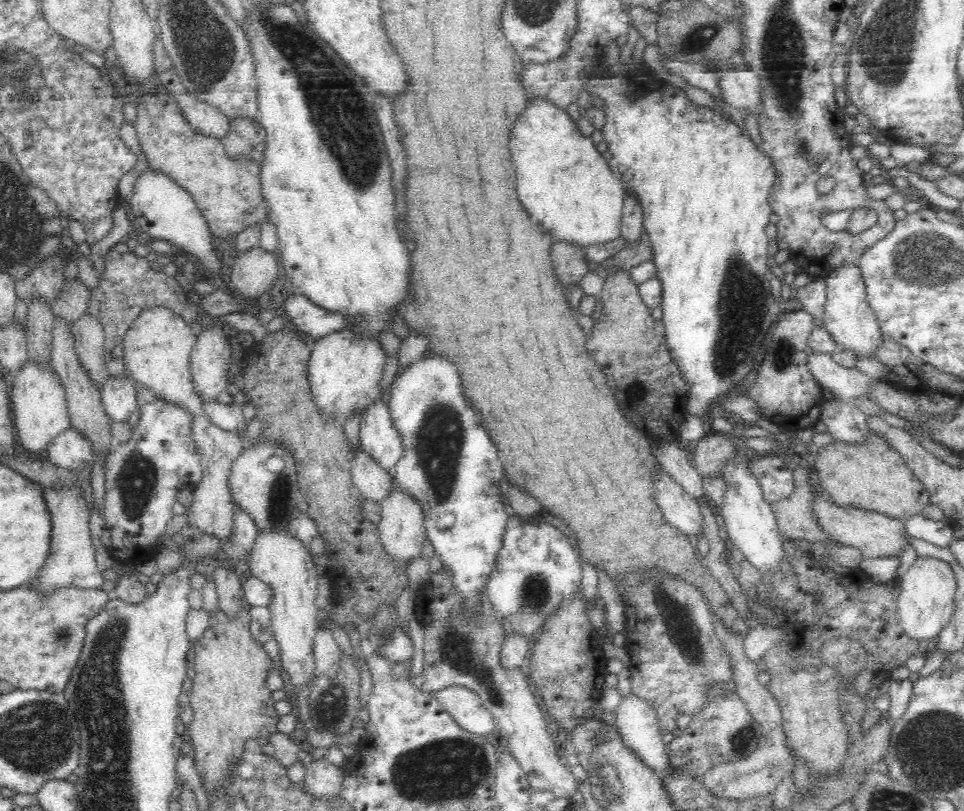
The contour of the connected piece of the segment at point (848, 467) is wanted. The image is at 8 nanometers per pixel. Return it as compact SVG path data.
M870 432L870 436L859 445L833 440L814 452L813 470L819 474L821 491L838 507L875 511L905 521L922 514L922 510L931 503L929 493L906 466L904 459L886 443L886 439L874 433Z

